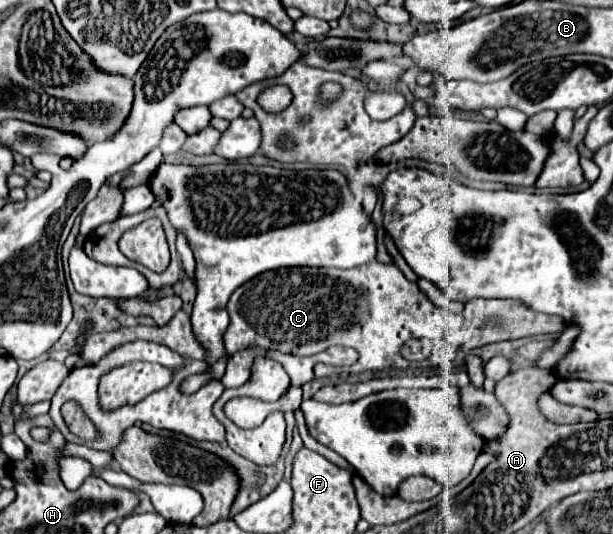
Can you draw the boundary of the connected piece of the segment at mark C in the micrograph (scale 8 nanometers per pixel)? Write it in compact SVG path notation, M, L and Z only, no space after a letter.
M370 261L354 269L284 267L284 269L260 273L232 293L228 301L228 313L230 313L230 323L232 323L228 331L224 333L228 355L236 353L238 349L244 349L246 345L280 349L282 353L292 353L292 355L302 355L302 357L320 353L332 345L354 347L358 351L360 357L352 367L326 365L324 369L324 365L318 363L314 367L316 377L330 377L334 373L344 373L344 371L360 373L360 371L378 371L378 369L388 369L388 367L406 367L408 361L400 353L406 341L410 339L436 341L436 339L442 339L444 333L448 333L450 329L456 329L462 323L462 315L454 315L434 305L418 289L416 283L410 283L400 273L396 265L384 265L380 261Z

